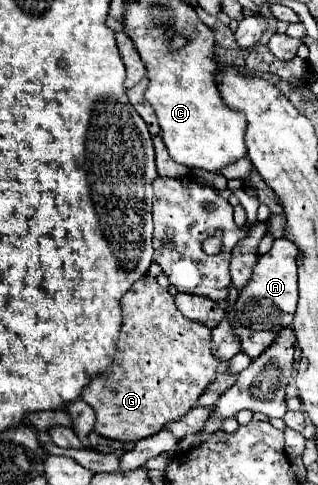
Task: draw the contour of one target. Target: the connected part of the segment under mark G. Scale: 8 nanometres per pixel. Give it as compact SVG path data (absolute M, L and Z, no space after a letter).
M143 276L137 280L121 298L123 308L123 326L117 342L117 352L111 368L103 374L95 376L85 388L81 398L93 406L97 414L95 432L113 438L113 440L141 440L157 434L167 422L181 418L187 410L191 410L201 398L203 390L211 382L215 382L219 358L211 354L211 328L201 322L191 322L179 314L173 296L169 290L157 284L157 278Z

